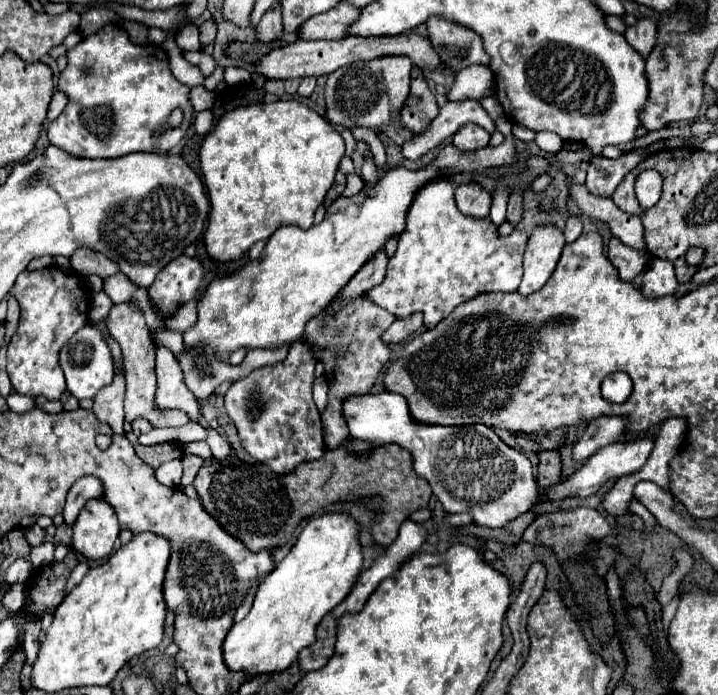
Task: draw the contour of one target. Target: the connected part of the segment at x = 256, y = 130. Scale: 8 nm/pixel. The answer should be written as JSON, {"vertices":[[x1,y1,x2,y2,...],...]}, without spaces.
{"vertices":[[276,101,248,105,228,111,204,137,200,147,200,171,208,189,210,217,204,233,204,247,214,261,236,261,252,243,268,239,278,227,298,225,308,229,314,211,322,205,334,183,338,163,344,155,344,139,330,121,298,101]]}

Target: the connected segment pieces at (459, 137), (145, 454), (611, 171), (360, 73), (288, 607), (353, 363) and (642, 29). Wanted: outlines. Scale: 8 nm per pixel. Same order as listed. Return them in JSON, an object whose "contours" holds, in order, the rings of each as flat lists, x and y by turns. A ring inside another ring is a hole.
{"contours":[[[466,123,464,127,460,127,454,133,454,145,460,151,482,149,482,147,488,145,488,141,490,141,490,133,486,129,482,129,480,125,476,125,476,123]],[[166,441,160,445,152,445,152,447,144,447,144,445,136,445,136,455,140,455,140,459,144,463,148,463,150,467,160,467,162,463,170,461,170,459,182,459,184,451,178,443,174,441]],[[660,139,646,147,630,149,618,159,606,159,602,155,594,155,586,145,582,145,582,151,590,157,586,187,594,195,610,197,614,193,616,185,622,181,622,177,628,175,634,167,638,167,648,157,648,153,658,153,660,149,664,149,664,143,666,143,666,139]],[[386,55,372,61,356,61,340,67,328,75,326,81,326,117,342,127,366,127,378,131,386,127,394,117,400,115,400,109,410,93,410,69,412,61,404,55]],[[334,513,310,519,308,525,298,535,296,545,290,549,290,553,262,581,250,613,240,623,234,623,230,627,222,645,226,667,234,673,236,671,246,673,246,679,254,679,264,673,286,671,296,661,298,653,304,647,316,643,316,625,348,595,348,591,356,583,360,567,362,567,362,549,358,543,358,525,352,517]],[[358,297,354,303,342,307,336,315,328,315,328,311,322,311,318,317,314,317,304,331,304,343,310,345,310,351,318,361,324,363,326,379,330,383,330,395,328,395,328,407,322,413,324,423,324,441,328,449,340,447,350,435,348,427,344,425,344,419,340,415,342,401,348,395,360,395,368,393,382,371,382,367,390,361,390,349,380,339,380,331,388,329,396,317,388,313,386,309,374,305,366,297]],[[640,17,638,23,624,33,624,37,646,59,656,45,656,25,654,25,652,19]]]}

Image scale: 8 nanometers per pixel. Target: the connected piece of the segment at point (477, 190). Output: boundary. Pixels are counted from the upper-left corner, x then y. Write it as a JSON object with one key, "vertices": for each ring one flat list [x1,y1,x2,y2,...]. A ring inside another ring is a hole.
{"vertices":[[480,185,456,187,454,195,456,195,456,205,458,205,462,215,474,217,474,219,486,219,488,217,492,197]]}

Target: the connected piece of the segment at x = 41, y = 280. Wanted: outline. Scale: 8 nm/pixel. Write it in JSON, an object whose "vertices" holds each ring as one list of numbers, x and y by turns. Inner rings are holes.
{"vertices":[[56,265,24,271,16,279,10,295,20,305,20,323,8,345,8,375,12,387,24,395,44,395,50,401,60,399,66,393,64,373,58,361,60,349,68,339,88,323,90,291,82,275,74,271,62,271]]}

